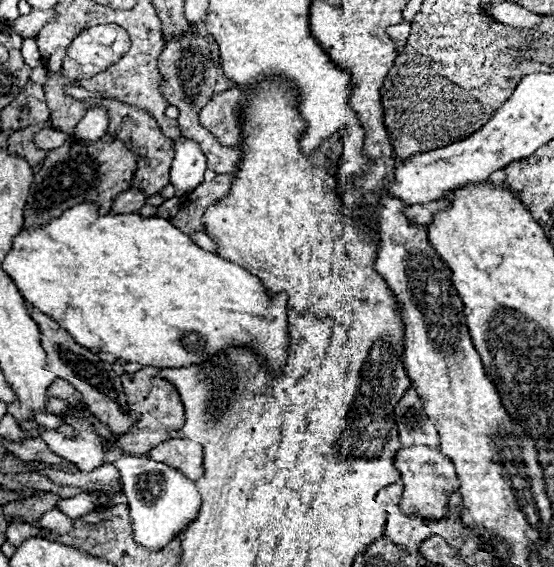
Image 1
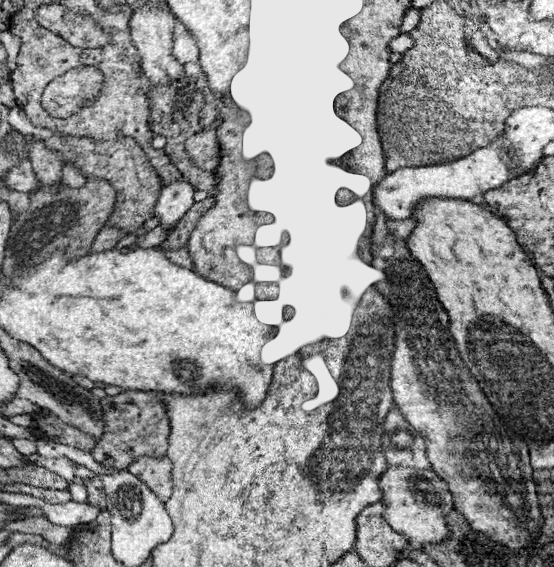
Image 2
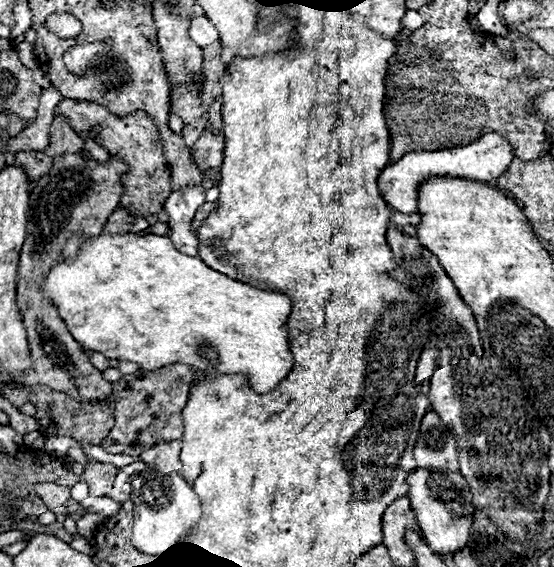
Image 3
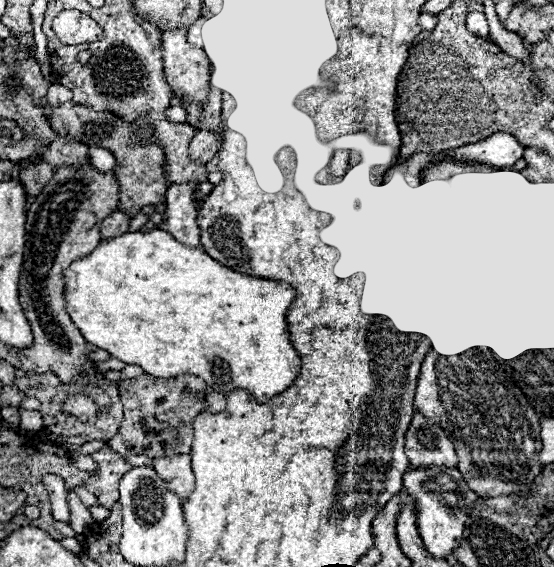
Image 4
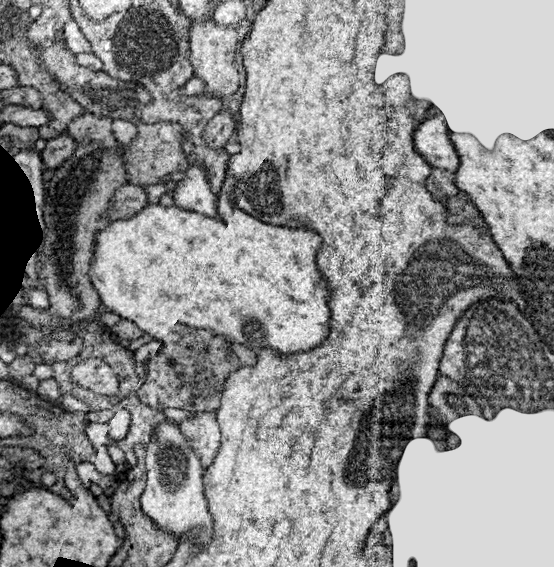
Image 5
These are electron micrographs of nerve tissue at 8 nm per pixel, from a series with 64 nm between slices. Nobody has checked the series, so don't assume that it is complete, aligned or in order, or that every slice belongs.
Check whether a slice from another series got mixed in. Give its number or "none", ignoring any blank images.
none

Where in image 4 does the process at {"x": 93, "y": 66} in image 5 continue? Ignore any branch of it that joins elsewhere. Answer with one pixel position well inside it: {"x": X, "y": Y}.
{"x": 57, "y": 94}

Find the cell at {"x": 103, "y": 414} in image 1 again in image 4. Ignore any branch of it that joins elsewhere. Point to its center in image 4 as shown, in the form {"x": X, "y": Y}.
{"x": 63, "y": 225}

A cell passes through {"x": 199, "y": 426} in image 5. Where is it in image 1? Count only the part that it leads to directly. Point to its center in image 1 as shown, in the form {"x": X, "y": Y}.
{"x": 186, "y": 454}

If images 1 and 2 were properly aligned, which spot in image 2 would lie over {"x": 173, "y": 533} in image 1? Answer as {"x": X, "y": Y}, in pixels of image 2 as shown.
{"x": 148, "y": 544}

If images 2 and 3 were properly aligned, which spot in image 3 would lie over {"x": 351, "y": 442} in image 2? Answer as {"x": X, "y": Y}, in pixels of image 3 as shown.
{"x": 387, "y": 434}

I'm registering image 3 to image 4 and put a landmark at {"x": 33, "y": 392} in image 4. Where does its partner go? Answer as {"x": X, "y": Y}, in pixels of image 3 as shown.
{"x": 25, "y": 399}

